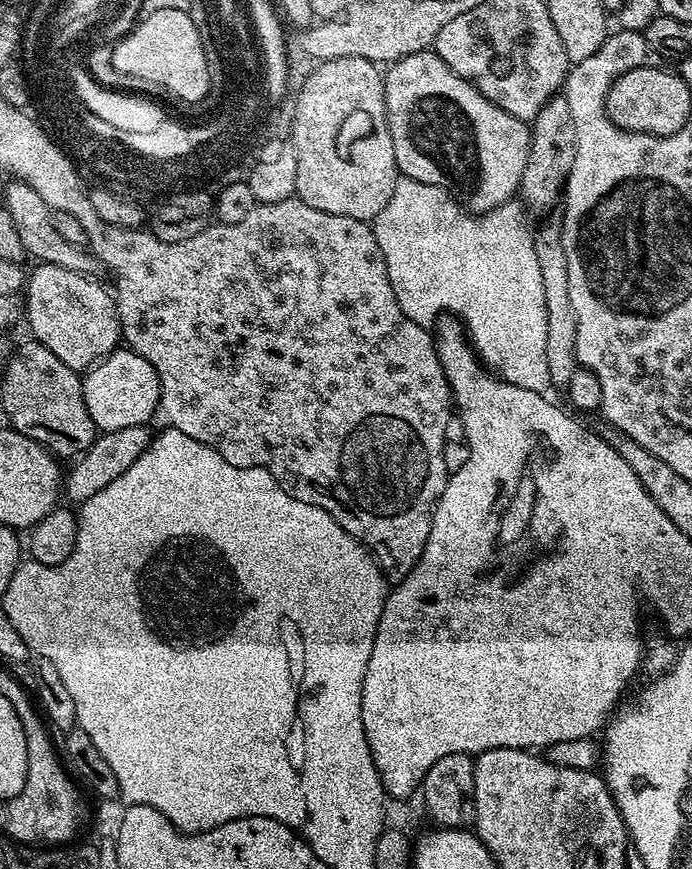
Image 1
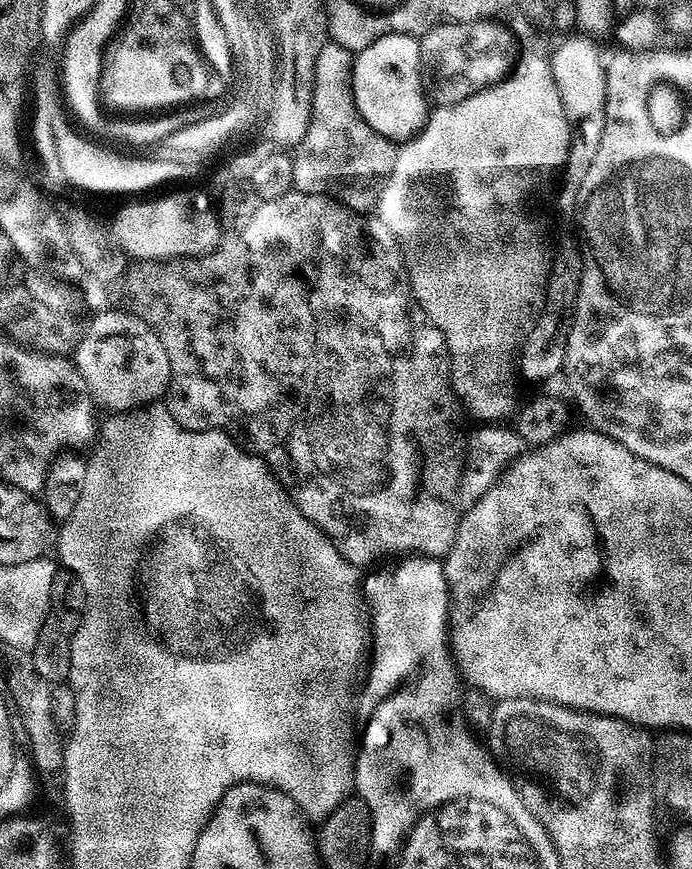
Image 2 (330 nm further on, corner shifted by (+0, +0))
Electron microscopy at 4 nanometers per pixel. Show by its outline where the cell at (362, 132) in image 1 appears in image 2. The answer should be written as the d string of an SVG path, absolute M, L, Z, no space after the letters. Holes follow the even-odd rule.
M328 42L318 54L318 62L314 62L314 98L310 126L306 130L304 174L298 174L298 187L295 191L303 196L331 198L353 214L368 214L376 207L378 189L390 174L392 164L396 161L397 149L389 141L377 136L358 114L352 93L353 59L353 53L349 49L335 42Z

